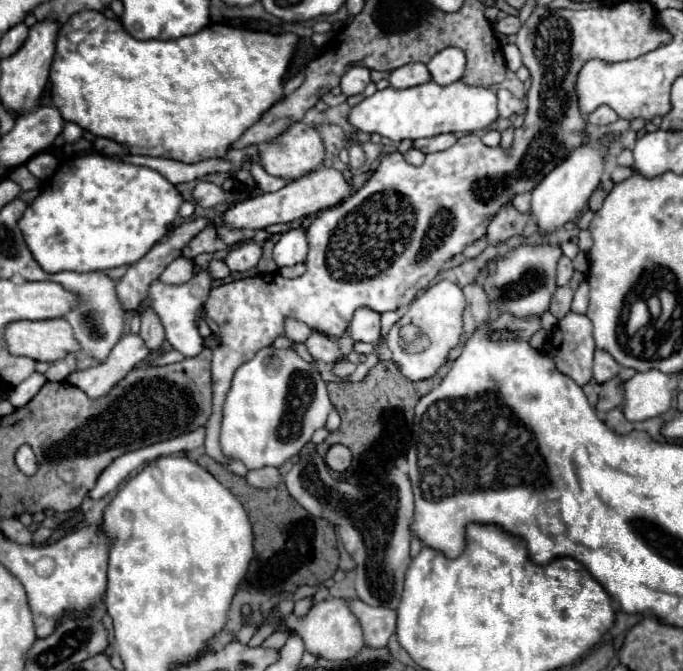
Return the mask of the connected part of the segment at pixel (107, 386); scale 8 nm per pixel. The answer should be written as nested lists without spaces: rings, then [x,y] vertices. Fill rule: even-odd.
[[[129,333],[115,345],[107,361],[85,371],[73,371],[67,381],[77,385],[95,403],[109,395],[109,391],[145,357],[149,357],[149,351],[143,339]]]

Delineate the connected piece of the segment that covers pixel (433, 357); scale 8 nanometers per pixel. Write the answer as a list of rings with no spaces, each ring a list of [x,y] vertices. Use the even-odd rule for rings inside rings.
[[[439,281],[431,285],[423,295],[419,295],[407,309],[407,313],[397,321],[387,337],[387,345],[393,353],[393,361],[399,371],[411,381],[423,381],[437,373],[437,369],[447,361],[449,351],[461,341],[463,335],[463,315],[465,297],[459,285],[451,281]]]

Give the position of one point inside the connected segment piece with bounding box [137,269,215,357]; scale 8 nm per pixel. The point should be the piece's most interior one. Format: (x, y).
(178, 306)

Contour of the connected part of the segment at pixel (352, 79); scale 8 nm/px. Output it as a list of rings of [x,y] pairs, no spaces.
[[[355,65],[355,67],[351,67],[351,69],[343,75],[343,79],[341,79],[341,89],[343,89],[343,93],[345,93],[347,97],[349,97],[349,95],[357,95],[357,93],[361,93],[361,91],[367,87],[369,81],[371,81],[371,79],[369,79],[369,69]]]

